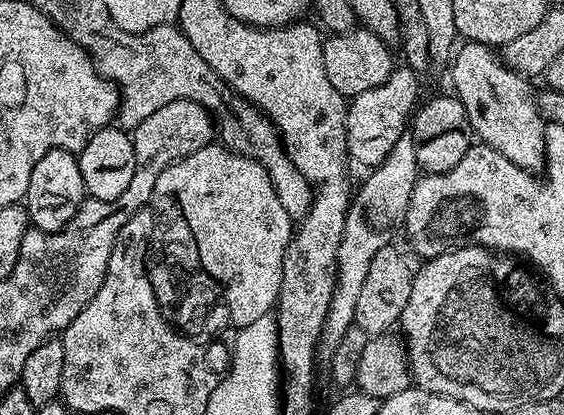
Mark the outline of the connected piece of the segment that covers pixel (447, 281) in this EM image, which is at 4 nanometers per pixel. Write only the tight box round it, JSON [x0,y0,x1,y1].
[398,245,512,397]

